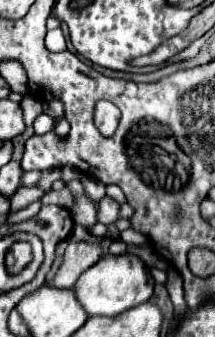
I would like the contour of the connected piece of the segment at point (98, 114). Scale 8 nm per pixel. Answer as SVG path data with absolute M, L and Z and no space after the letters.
M99 100L95 104L93 120L95 120L95 126L99 128L99 132L103 132L105 136L111 136L115 126L117 126L117 122L119 122L119 110L111 102Z

